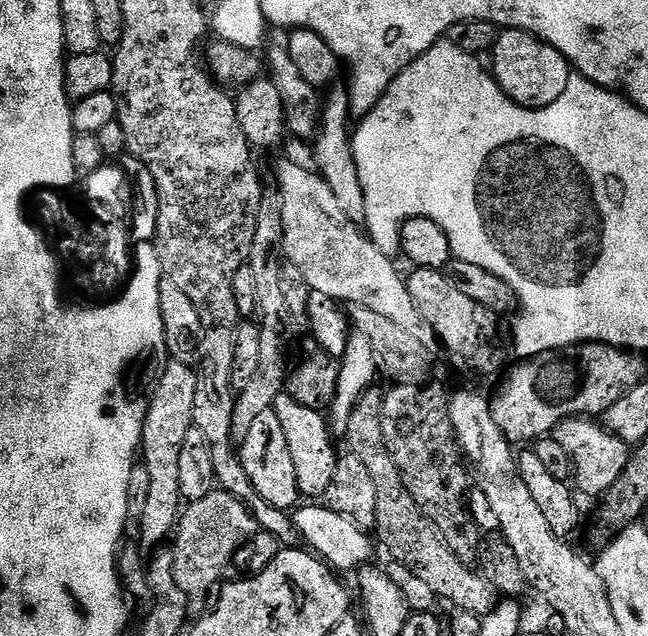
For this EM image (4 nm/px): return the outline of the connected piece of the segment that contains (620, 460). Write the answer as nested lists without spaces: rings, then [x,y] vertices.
[[[592,418],[564,420],[557,428],[552,429],[550,436],[565,448],[566,454],[570,454],[574,488],[581,497],[603,497],[610,490],[610,486],[614,486],[614,482],[622,478],[630,459],[630,446],[608,431],[603,423]]]

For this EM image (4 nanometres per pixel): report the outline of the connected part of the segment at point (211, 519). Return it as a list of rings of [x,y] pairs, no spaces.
[[[213,490],[202,498],[202,502],[188,504],[183,509],[174,529],[174,574],[182,594],[186,594],[193,609],[203,609],[213,599],[234,554],[257,530],[251,509],[234,494],[223,490]]]

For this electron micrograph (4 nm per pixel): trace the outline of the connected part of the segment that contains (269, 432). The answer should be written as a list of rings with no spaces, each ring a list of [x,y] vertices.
[[[272,407],[263,411],[255,419],[244,443],[239,445],[238,451],[242,466],[250,482],[253,483],[257,494],[266,500],[272,507],[292,510],[301,503],[302,497],[298,490],[298,478],[294,474],[294,462],[290,459],[290,446],[288,445],[288,429],[285,421]]]

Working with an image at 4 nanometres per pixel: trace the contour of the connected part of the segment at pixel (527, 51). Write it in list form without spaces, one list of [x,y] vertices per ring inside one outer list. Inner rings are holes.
[[[505,28],[497,35],[490,59],[490,71],[496,78],[496,85],[522,108],[545,108],[558,102],[566,91],[566,82],[574,75],[568,59],[554,50],[554,46],[520,28]]]

